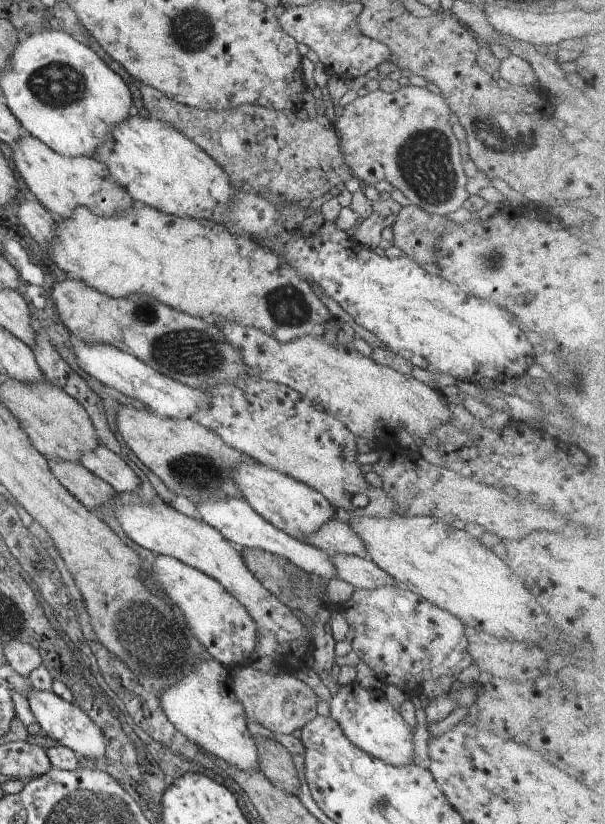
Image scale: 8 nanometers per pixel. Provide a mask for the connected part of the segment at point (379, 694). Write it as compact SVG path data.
M356 681L347 685L340 685L340 690L332 695L329 708L331 717L340 724L340 728L348 740L366 754L378 758L390 766L396 766L396 768L416 765L414 762L414 736L416 736L414 728L402 718L399 709L396 710L388 702L382 691L362 688Z

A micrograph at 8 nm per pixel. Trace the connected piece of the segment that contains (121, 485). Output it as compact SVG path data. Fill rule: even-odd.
M103 444L84 453L79 462L97 478L110 484L118 494L132 491L138 496L140 482L134 470L124 462L122 456L111 452Z

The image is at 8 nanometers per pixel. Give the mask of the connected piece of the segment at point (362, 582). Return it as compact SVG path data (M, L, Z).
M336 553L330 554L329 560L334 566L335 578L351 584L356 589L373 590L383 585L397 584L369 558Z

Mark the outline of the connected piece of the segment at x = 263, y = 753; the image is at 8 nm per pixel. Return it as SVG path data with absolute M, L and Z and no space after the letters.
M253 735L253 738L258 748L260 771L274 786L298 796L301 782L290 751L282 743L264 738L264 735Z

